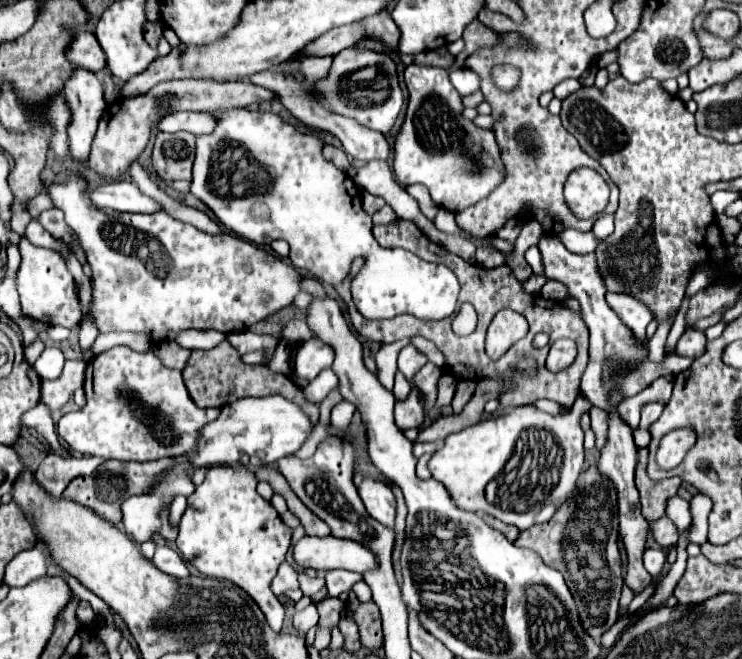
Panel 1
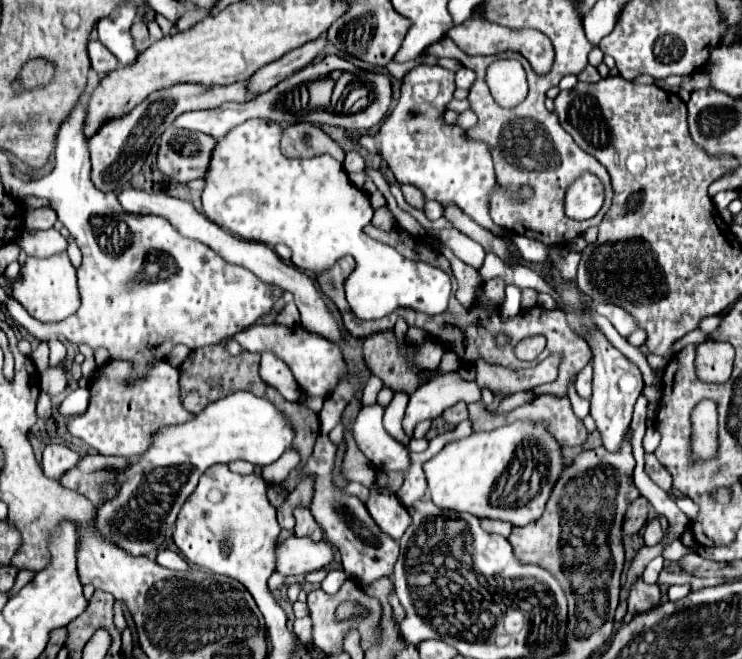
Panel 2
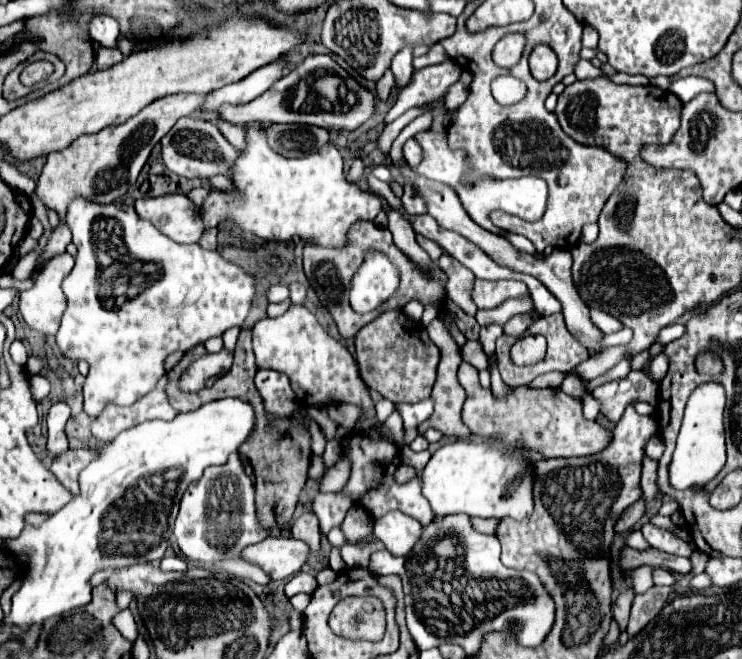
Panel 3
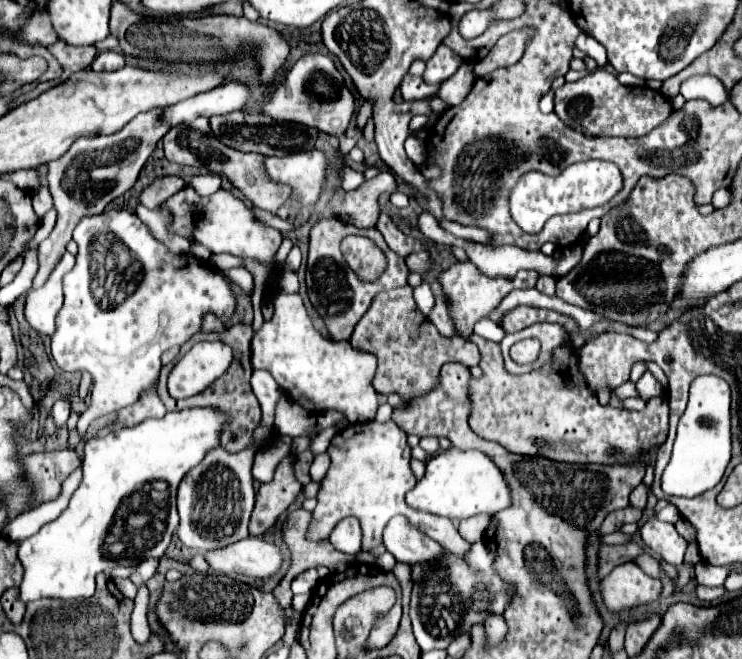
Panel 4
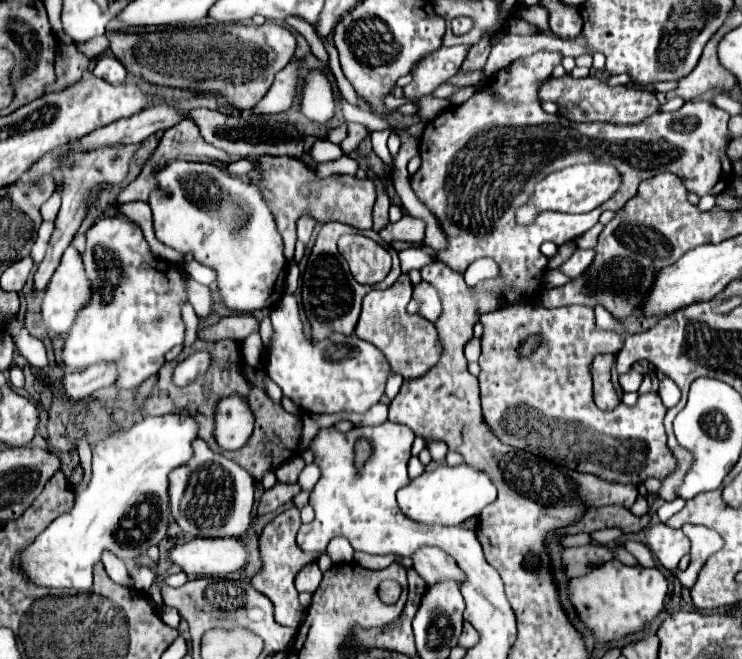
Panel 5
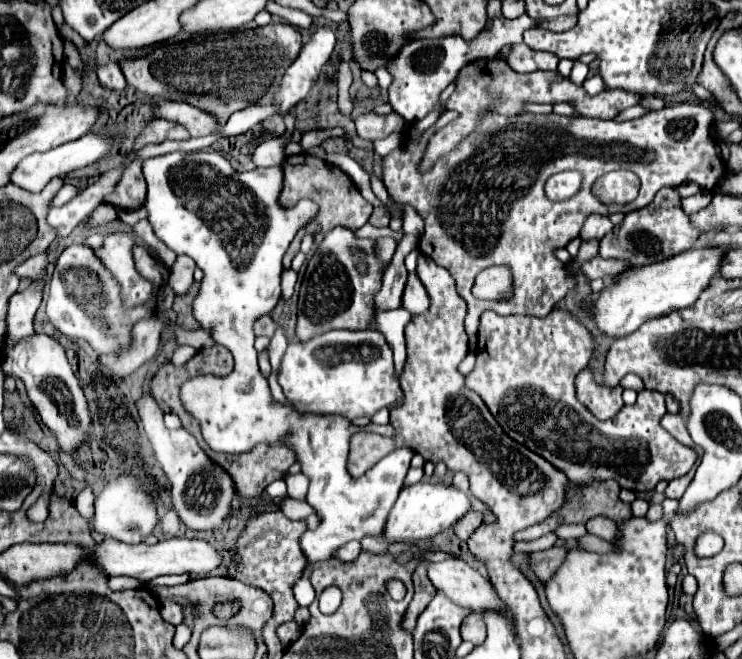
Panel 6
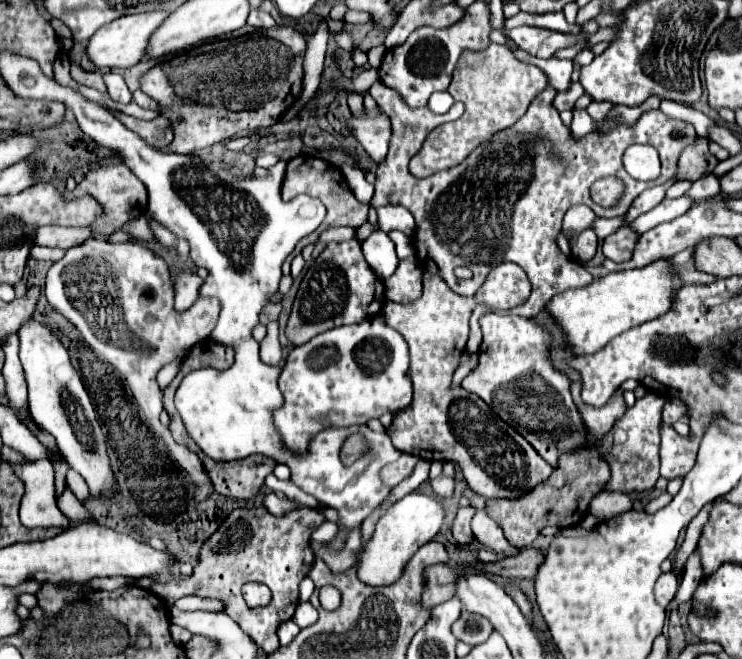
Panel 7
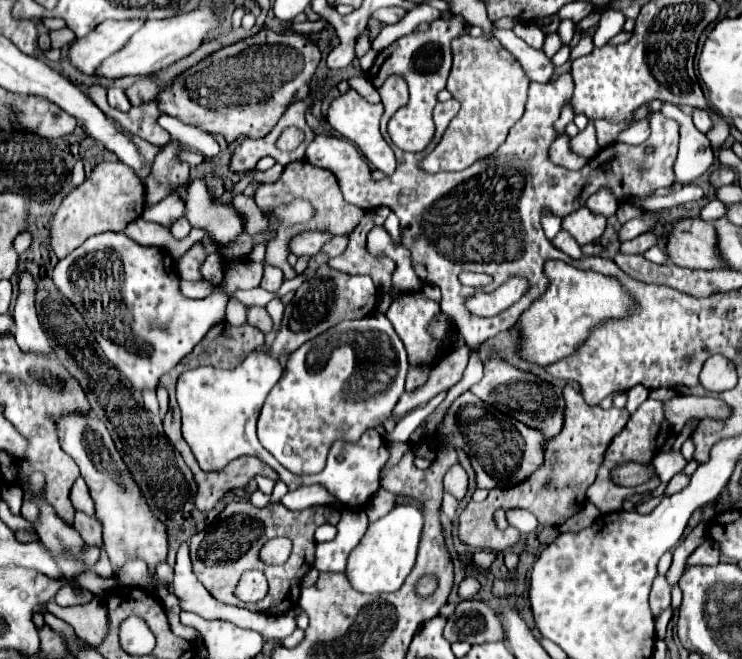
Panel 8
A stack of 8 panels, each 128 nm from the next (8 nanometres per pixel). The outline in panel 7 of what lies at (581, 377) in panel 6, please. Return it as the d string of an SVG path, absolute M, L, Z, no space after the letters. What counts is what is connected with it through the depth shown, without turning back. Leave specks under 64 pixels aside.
M572 382L572 398L586 422L586 426L592 430L592 434L606 434L610 430L610 426L614 426L614 422L626 412L626 402L624 402L624 392L616 390L614 396L600 408L592 408L590 404L584 404L584 400L580 398L580 382Z

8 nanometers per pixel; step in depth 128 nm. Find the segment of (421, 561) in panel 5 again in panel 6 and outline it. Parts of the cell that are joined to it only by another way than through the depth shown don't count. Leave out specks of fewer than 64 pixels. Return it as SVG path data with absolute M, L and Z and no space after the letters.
M448 558L444 562L428 564L428 578L436 590L442 590L450 600L472 608L474 612L500 608L502 612L506 610L496 596L490 580L462 560Z

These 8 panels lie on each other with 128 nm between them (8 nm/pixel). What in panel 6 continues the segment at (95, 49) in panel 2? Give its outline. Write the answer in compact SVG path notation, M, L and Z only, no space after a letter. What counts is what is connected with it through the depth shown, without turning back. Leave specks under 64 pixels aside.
M108 62L108 64L98 66L98 78L100 78L100 82L104 86L108 86L112 90L122 90L128 84L122 70L120 70L120 66L116 62Z

